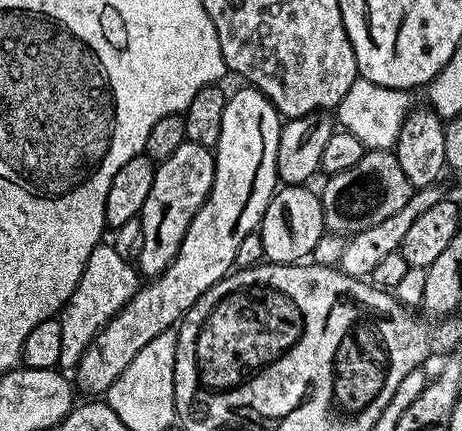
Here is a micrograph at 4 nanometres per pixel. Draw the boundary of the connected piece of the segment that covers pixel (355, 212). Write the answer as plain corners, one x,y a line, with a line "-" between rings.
383,148
367,150
363,154
363,158
359,158
359,162
351,170
343,170
343,174
335,174
324,182
326,184
319,188
321,205
323,206
323,222
328,231
338,234
354,234
386,221
391,217
391,214
398,213
403,206
407,205
407,200
415,191
411,182
407,182
407,174
403,174
402,168
399,167
396,151

